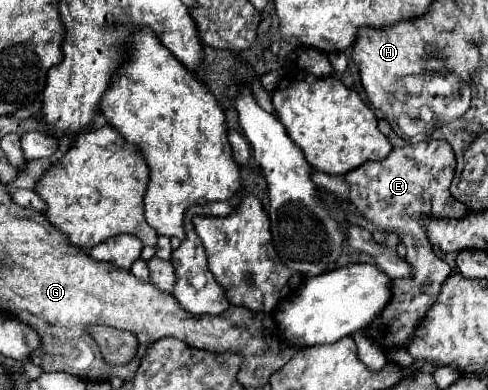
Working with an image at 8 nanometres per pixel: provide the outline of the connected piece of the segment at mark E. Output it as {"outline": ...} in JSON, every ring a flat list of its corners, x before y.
{"outline":[[380,120,380,130,392,144,392,152,382,162,366,162,358,170,352,170,342,176,328,176,324,172,310,172,310,178,318,188,324,188,338,198,352,202,366,220,388,226,394,230,402,244,406,246,406,260,412,266,410,278,396,278,390,282,392,298,384,310,370,322,366,328,368,338,372,338,384,352,406,348,410,338,414,338,418,326,424,322,428,310,440,294,444,280,450,276,450,266,440,260,426,236,422,216,432,214,438,218,462,218,468,208,452,198,450,184,454,178,454,152,444,140,428,140,420,144,410,144,394,134,392,126,386,120]]}

